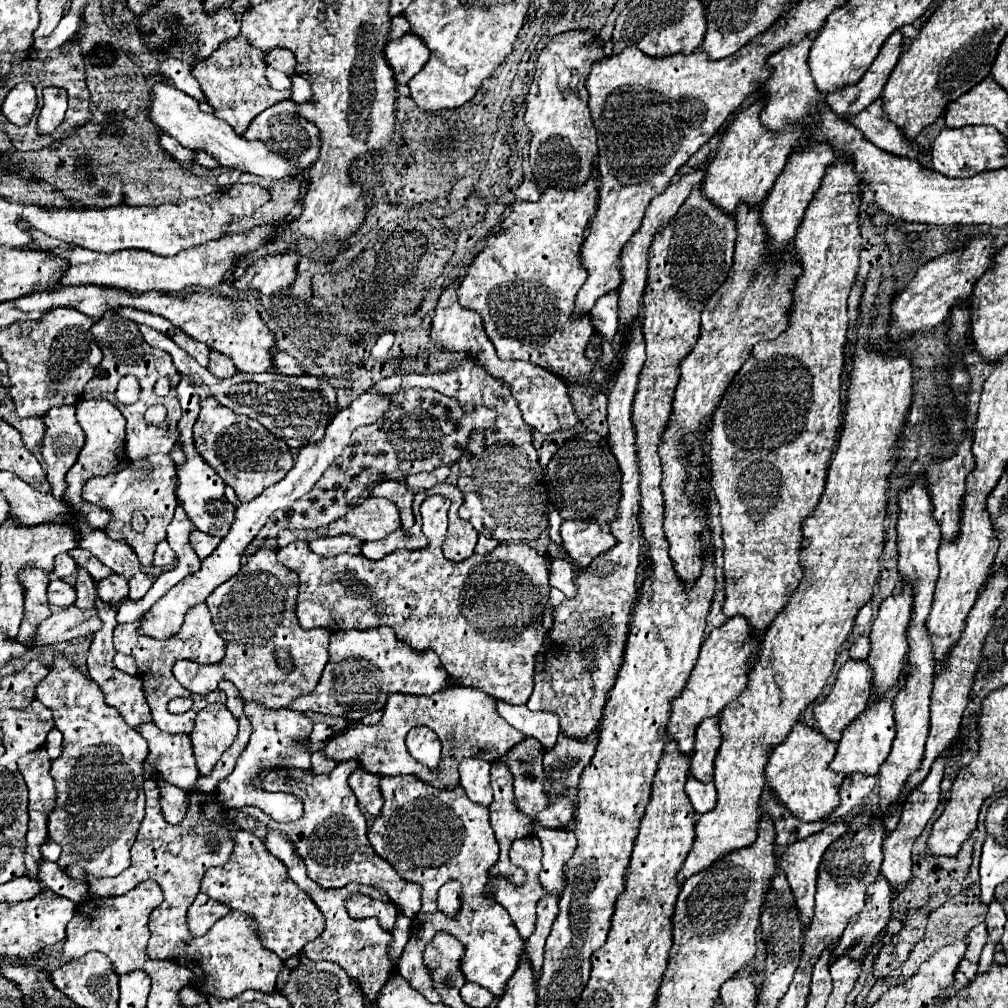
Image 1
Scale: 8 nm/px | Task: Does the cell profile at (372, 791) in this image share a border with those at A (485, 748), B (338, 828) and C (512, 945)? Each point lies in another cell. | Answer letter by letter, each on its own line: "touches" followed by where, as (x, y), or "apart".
A: touches (371, 771)
B: touches (352, 790)
C: touches (382, 797)

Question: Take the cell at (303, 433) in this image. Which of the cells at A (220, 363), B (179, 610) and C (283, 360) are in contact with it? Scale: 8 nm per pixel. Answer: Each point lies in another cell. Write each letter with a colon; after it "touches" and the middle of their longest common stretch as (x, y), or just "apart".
A: touches (220, 377)
B: touches (324, 432)
C: touches (286, 374)

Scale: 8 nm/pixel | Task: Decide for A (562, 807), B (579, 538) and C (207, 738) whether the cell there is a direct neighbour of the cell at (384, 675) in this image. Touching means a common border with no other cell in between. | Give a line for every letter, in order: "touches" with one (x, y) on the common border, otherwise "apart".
A: apart
B: apart
C: apart

